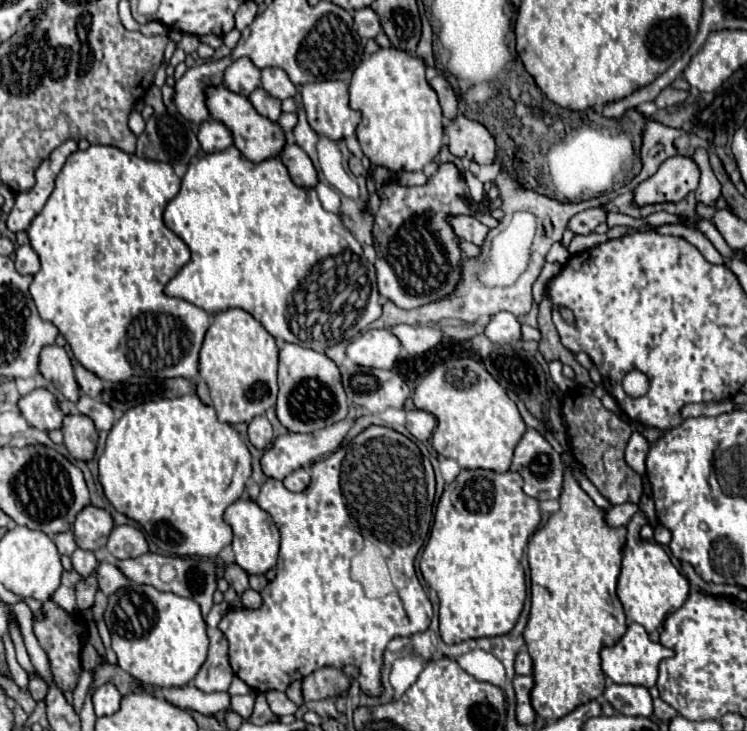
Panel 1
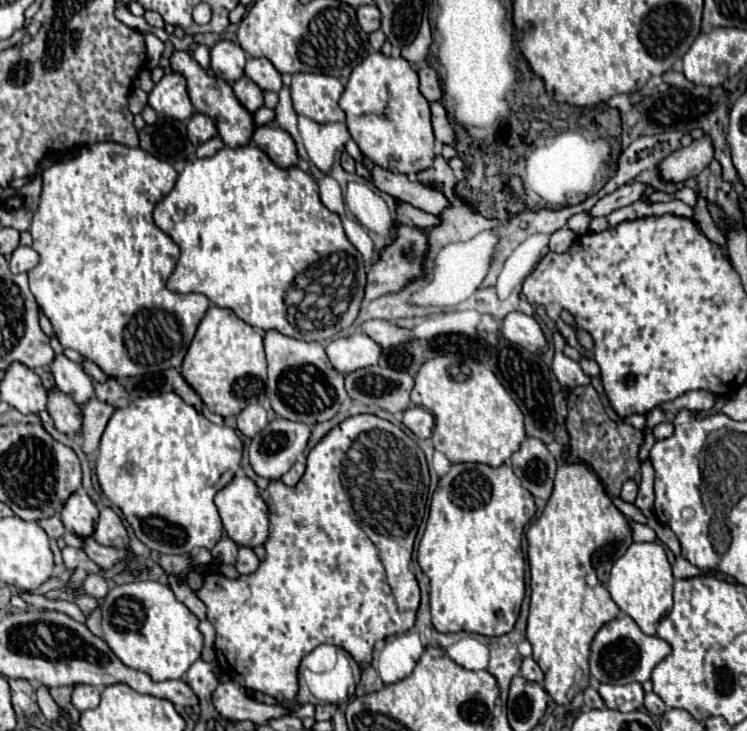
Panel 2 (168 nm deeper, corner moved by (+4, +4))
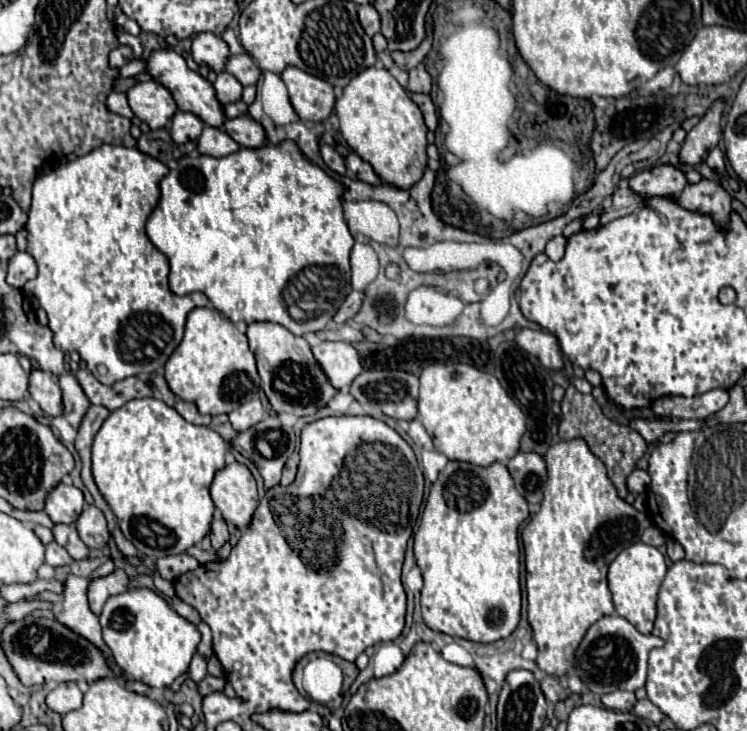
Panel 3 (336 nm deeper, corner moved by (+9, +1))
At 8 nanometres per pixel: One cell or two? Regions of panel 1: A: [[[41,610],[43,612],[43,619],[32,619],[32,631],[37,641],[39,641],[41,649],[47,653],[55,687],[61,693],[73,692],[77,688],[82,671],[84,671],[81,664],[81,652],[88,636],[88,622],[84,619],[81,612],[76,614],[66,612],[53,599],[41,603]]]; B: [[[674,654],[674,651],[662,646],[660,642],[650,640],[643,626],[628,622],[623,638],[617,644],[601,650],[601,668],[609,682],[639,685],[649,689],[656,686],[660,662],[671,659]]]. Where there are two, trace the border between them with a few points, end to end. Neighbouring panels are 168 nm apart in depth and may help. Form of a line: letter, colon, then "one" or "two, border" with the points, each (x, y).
A: one
B: one

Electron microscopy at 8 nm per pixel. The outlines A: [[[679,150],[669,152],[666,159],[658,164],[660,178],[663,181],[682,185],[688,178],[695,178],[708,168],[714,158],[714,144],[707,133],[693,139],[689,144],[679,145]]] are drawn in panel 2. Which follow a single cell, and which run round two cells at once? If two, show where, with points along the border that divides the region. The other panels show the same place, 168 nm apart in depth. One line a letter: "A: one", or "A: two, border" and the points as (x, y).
A: one

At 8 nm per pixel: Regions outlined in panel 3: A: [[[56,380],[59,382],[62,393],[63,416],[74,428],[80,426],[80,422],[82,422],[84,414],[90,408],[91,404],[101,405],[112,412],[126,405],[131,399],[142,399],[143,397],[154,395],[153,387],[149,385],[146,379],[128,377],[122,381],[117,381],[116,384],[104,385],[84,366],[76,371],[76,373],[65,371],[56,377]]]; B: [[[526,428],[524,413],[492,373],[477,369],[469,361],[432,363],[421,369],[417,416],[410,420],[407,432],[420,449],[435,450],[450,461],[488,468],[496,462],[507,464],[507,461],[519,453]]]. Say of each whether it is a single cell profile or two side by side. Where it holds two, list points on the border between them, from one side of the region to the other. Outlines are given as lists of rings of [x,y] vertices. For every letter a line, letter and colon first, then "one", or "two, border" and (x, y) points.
A: two, border (75, 373), (75, 378), (91, 403)
B: two, border (417, 416), (431, 439), (433, 449)

